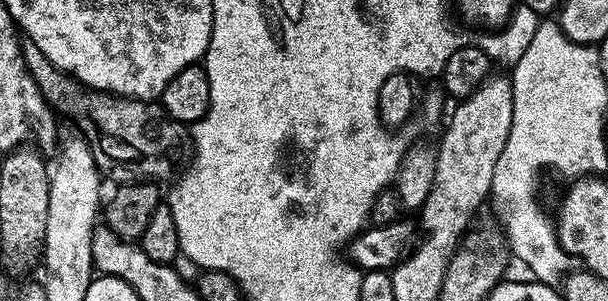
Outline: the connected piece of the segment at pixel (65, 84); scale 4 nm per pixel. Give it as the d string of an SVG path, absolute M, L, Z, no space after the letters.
M24 35L20 39L20 46L27 70L48 107L56 111L59 109L65 117L72 118L83 134L89 133L91 126L95 129L89 137L91 154L96 167L106 177L108 174L113 183L144 183L146 180L167 178L174 172L179 157L192 149L190 129L169 117L162 105L151 100L124 98L93 90L65 71L57 69L28 36Z

